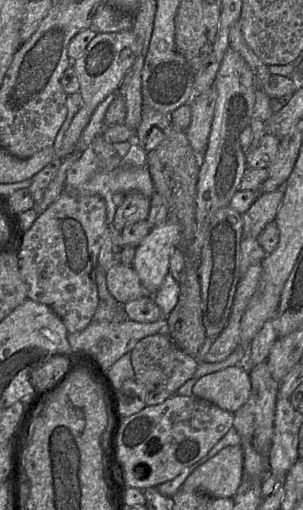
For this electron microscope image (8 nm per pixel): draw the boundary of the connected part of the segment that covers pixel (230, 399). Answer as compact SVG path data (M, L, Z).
M247 365L228 367L200 377L192 387L192 394L235 413L247 402L251 390Z

